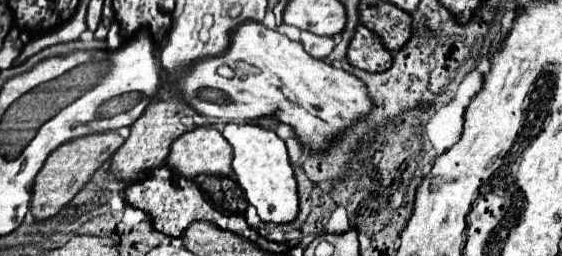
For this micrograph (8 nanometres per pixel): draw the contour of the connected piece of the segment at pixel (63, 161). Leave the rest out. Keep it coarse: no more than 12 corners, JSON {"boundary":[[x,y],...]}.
{"boundary":[[100,133],[64,143],[36,175],[34,219],[74,199],[124,139]]}

